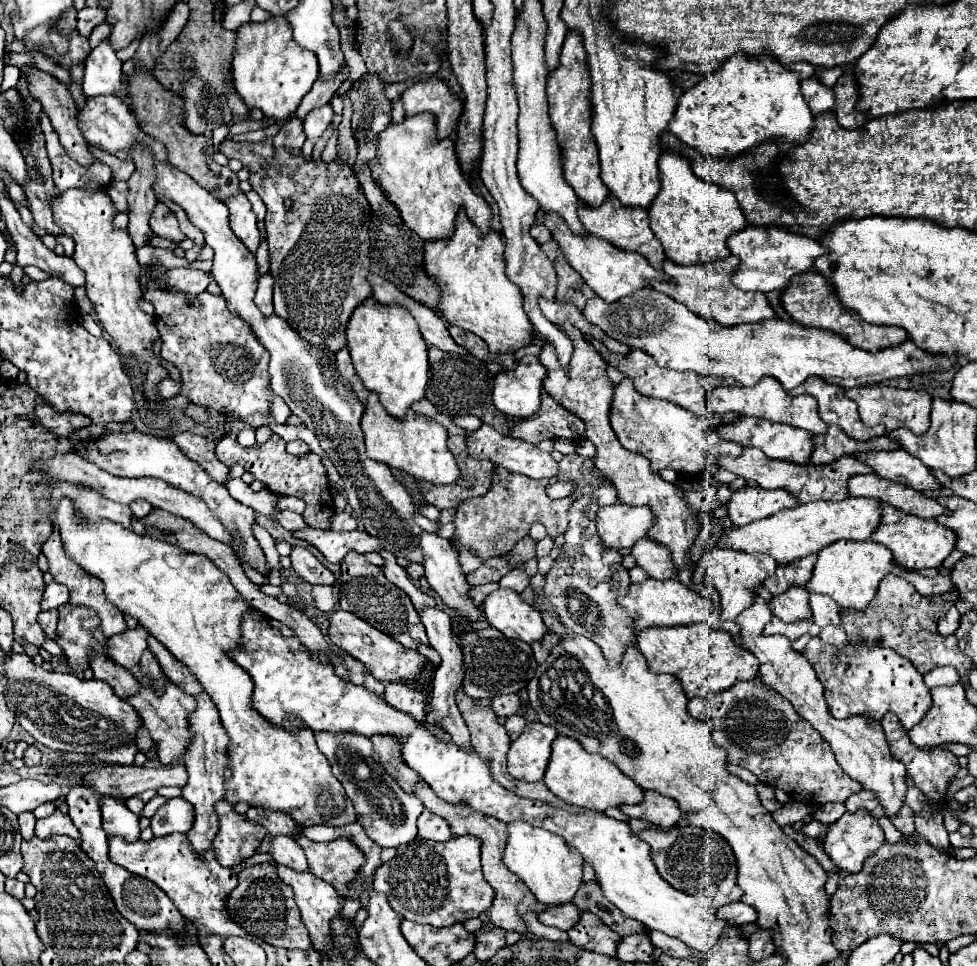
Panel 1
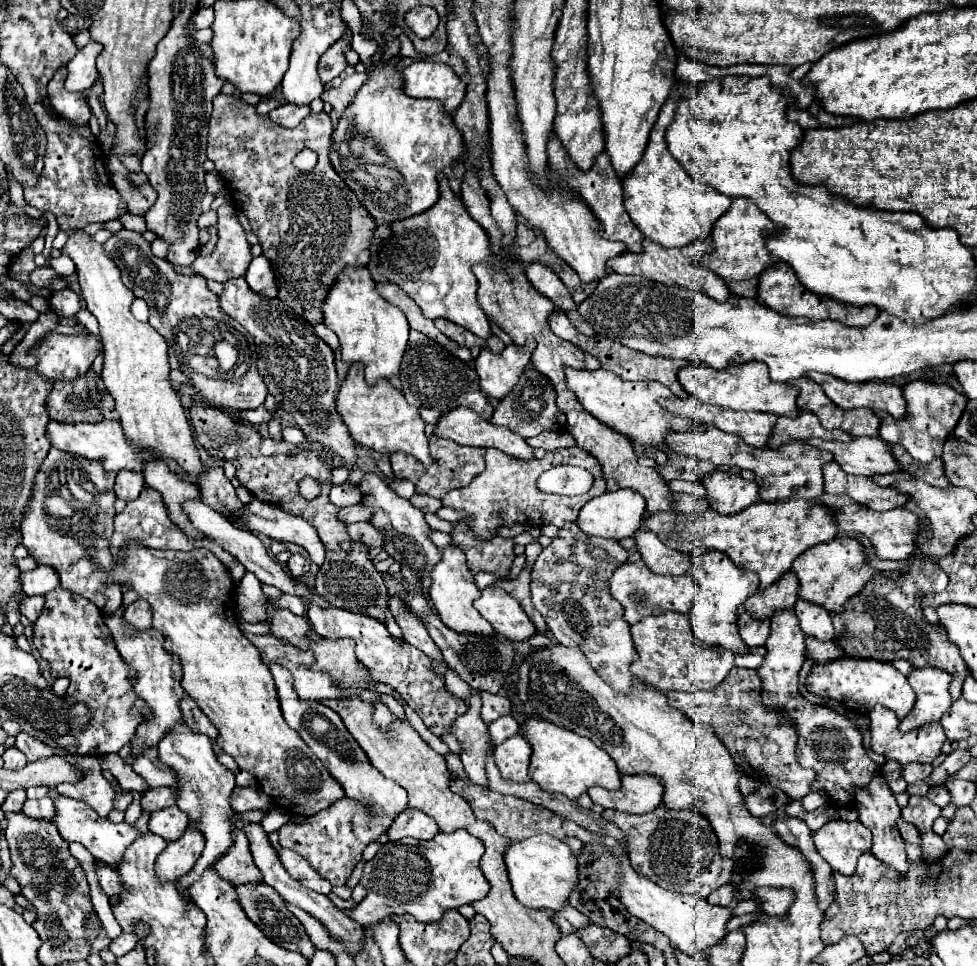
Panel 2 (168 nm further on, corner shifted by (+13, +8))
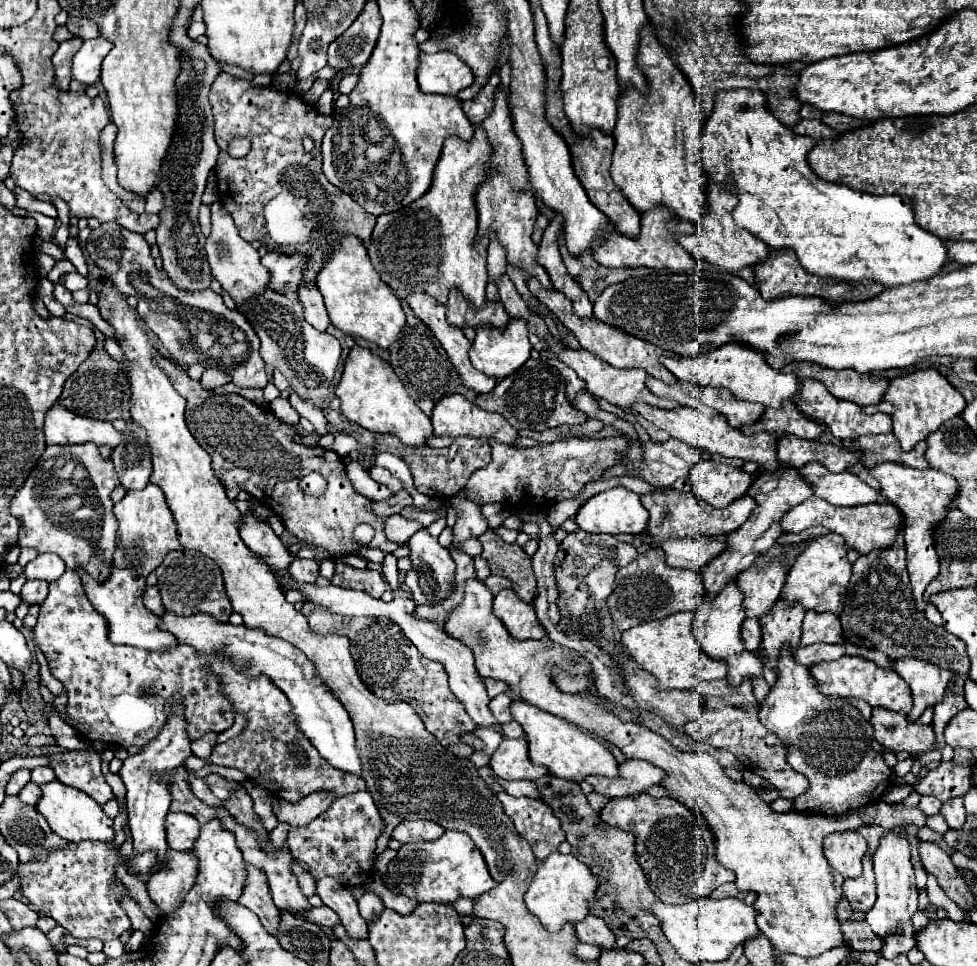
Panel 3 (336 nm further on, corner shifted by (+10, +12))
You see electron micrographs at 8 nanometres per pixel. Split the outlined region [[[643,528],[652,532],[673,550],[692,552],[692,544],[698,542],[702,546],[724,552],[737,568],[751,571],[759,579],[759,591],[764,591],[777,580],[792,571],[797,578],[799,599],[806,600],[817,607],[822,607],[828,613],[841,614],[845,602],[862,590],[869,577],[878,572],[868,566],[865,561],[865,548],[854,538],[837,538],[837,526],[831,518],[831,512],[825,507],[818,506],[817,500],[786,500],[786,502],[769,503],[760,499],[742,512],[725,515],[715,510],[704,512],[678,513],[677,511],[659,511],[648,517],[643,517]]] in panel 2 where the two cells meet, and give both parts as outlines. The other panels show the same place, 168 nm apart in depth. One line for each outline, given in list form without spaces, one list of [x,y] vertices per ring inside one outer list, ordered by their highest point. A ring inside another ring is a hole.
[[[760,499],[742,512],[725,515],[715,510],[704,510],[704,512],[678,513],[677,511],[659,511],[648,517],[643,517],[643,528],[652,532],[673,550],[692,552],[692,544],[698,542],[702,546],[724,552],[728,559],[732,560],[737,568],[751,571],[759,579],[759,591],[764,591],[777,580],[790,571],[794,560],[817,544],[823,544],[833,540],[839,533],[837,526],[831,518],[831,512],[825,507],[818,506],[817,500],[786,500],[786,502],[769,503],[761,502]]]
[[[835,537],[804,551],[790,567],[790,571],[797,578],[799,599],[816,604],[828,613],[841,614],[845,602],[862,590],[869,577],[878,573],[868,566],[864,553],[863,544],[848,537]]]

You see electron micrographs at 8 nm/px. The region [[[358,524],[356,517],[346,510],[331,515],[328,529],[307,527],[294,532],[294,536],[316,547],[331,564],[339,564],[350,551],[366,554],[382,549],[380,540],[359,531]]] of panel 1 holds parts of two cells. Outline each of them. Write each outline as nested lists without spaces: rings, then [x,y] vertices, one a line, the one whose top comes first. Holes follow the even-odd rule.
[[[346,510],[331,515],[329,528],[333,529],[334,532],[353,531],[357,529],[358,524],[356,517],[349,510]]]
[[[307,527],[304,530],[294,532],[294,536],[309,542],[325,556],[331,564],[339,564],[350,551],[359,554],[376,552],[382,549],[380,540],[369,535],[366,531],[334,532],[333,529],[313,529]]]

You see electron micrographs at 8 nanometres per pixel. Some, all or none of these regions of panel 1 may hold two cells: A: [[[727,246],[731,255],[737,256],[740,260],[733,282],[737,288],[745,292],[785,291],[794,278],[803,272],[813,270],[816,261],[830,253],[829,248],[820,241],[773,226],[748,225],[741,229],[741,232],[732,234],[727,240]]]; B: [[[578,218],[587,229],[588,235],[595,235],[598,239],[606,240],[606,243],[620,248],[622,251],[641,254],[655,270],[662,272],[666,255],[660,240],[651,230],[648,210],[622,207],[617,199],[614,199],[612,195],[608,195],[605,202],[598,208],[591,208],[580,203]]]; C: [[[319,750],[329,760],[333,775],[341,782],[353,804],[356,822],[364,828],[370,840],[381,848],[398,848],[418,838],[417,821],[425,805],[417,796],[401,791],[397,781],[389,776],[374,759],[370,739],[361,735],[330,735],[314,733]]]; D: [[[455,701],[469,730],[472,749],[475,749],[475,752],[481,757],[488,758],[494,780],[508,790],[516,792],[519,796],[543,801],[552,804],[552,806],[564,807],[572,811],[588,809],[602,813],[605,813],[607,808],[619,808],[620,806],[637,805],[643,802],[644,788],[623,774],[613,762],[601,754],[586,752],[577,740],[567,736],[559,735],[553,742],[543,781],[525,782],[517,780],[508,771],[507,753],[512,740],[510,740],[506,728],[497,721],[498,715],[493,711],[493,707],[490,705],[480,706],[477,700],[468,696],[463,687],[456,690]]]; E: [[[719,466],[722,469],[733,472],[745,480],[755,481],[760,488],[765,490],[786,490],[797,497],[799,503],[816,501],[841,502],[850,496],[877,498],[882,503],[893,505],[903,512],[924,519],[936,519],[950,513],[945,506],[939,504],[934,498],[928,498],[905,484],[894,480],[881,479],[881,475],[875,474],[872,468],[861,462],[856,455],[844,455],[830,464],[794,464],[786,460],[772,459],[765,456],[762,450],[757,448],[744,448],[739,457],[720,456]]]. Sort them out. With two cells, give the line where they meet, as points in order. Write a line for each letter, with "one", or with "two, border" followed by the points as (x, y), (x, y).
A: one
B: one
C: one
D: two, border (543, 780), (565, 802), (583, 809)
E: two, border (873, 473), (856, 473), (853, 475), (847, 484), (850, 495)

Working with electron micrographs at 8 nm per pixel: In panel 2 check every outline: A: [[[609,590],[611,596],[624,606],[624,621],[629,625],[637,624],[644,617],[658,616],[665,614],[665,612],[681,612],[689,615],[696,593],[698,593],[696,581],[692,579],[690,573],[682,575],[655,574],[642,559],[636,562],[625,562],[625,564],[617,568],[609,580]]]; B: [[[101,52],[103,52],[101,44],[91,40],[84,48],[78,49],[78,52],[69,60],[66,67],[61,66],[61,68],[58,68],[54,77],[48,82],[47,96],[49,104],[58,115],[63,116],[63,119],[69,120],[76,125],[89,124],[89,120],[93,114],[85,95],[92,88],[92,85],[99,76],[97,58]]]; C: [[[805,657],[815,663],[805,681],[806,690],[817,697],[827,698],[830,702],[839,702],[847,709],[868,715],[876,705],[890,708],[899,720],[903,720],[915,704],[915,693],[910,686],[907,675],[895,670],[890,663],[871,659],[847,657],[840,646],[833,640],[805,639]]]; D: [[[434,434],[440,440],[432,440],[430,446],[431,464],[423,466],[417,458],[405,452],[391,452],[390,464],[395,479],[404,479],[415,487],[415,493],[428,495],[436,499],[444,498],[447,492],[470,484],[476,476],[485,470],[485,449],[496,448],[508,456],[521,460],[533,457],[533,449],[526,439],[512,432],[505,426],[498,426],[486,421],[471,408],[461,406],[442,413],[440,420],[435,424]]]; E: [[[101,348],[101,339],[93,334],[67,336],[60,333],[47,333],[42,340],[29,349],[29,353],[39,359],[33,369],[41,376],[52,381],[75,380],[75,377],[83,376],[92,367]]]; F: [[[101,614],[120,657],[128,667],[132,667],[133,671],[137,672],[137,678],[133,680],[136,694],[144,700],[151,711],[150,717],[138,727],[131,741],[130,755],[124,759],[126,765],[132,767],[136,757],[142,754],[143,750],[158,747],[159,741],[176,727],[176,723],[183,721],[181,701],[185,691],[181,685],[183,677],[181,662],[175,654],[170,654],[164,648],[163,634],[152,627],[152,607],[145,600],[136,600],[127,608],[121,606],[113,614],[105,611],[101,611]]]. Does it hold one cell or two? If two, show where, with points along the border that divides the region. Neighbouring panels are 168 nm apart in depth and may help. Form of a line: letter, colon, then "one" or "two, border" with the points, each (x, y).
A: one
B: two, border (66, 67), (63, 85), (69, 91), (78, 91), (84, 95)
C: two, border (846, 657), (841, 656), (830, 661), (815, 663)
D: two, border (440, 438), (444, 437), (451, 439), (455, 443), (480, 446), (484, 449)
E: one
F: two, border (125, 608), (122, 619), (127, 624), (138, 629), (151, 627)

